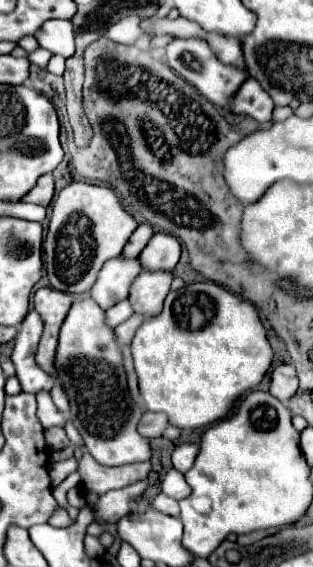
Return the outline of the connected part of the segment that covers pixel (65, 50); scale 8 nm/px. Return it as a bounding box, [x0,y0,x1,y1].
[35,21,75,57]

